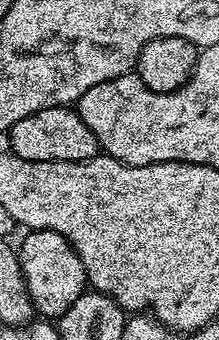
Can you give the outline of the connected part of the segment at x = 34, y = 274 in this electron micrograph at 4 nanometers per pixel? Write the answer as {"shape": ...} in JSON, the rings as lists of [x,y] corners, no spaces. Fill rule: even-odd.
{"shape":[[[28,231],[25,239],[18,243],[20,268],[30,293],[32,310],[48,321],[59,320],[60,316],[83,295],[88,282],[82,261],[72,246],[56,231]]]}

